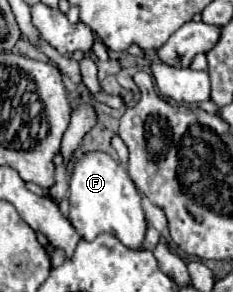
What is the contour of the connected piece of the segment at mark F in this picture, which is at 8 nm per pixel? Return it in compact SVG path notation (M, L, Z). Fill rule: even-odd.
M89 151L75 161L69 181L69 221L77 233L93 241L99 233L113 233L123 245L139 249L147 231L141 195L127 175L127 169L103 151Z

